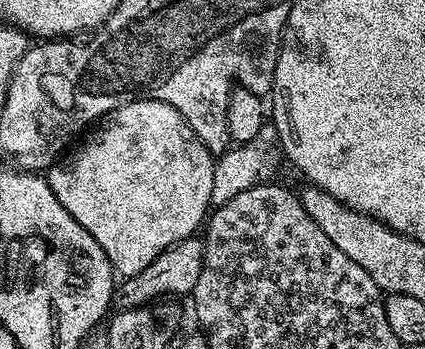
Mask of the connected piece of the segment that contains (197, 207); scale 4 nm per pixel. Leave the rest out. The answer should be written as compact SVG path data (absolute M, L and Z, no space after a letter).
M136 98L103 115L82 141L66 156L60 157L46 171L45 177L65 212L69 212L69 216L73 216L73 220L77 220L77 224L81 224L81 228L101 244L116 275L123 278L137 276L137 272L149 268L161 252L192 237L198 231L195 229L204 225L212 209L216 159L207 151L205 144L201 144L177 108L152 98Z

